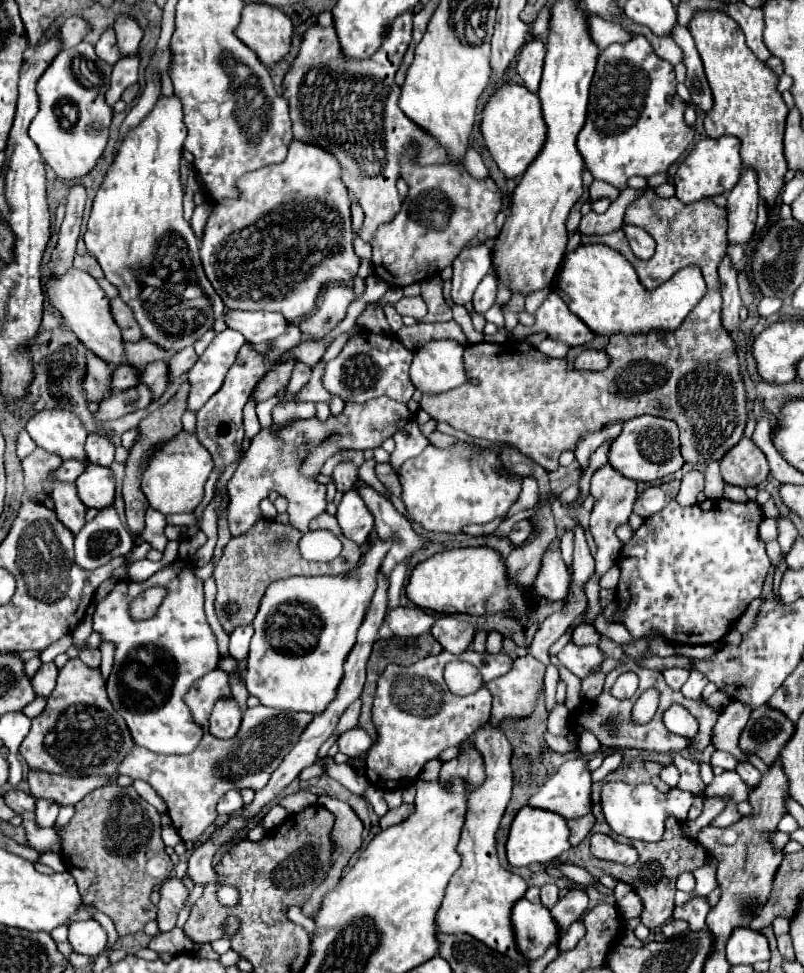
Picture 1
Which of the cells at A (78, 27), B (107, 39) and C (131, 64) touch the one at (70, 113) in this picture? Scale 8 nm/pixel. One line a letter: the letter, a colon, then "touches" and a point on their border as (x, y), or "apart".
A: touches (73, 46)
B: touches (100, 59)
C: touches (107, 88)

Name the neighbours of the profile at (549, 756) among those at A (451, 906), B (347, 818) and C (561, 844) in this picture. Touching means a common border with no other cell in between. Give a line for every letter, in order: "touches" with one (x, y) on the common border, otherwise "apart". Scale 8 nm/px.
A: touches (512, 774)
B: apart
C: touches (512, 820)

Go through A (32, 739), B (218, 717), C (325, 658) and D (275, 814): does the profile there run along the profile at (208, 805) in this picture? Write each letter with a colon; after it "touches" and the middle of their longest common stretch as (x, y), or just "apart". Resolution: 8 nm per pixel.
A: touches (123, 759)
B: touches (229, 737)
C: touches (287, 709)
D: apart

